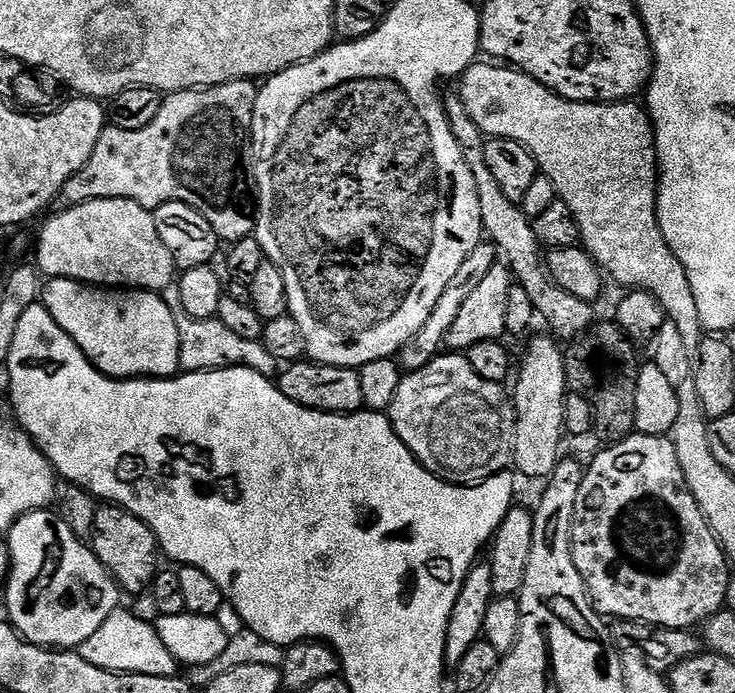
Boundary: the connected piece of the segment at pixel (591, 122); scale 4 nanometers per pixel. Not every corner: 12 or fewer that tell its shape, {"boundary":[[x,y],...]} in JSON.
{"boundary":[[473,63],[458,99],[525,144],[611,283],[699,325],[636,102]]}

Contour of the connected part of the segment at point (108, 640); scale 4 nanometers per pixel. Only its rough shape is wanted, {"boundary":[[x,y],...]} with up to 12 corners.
{"boundary":[[126,608],[80,645],[107,672],[177,675],[155,625]]}

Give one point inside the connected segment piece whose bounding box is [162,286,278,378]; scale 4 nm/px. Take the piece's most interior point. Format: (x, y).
(205, 345)

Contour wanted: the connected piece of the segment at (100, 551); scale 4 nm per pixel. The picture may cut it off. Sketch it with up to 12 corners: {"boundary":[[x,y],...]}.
{"boundary":[[97,507],[90,547],[125,593],[162,560],[146,522]]}

